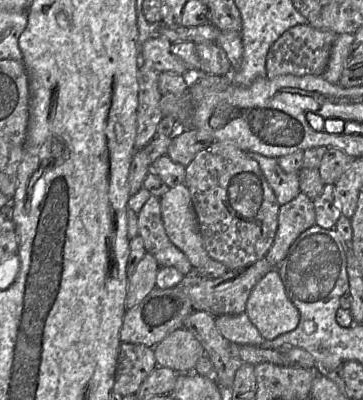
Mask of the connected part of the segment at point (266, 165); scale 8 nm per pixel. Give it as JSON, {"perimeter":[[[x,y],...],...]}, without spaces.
{"perimeter":[[[248,153],[256,160],[273,189],[280,205],[293,200],[299,193],[299,173],[287,173],[279,165],[276,158],[259,153]]]}

